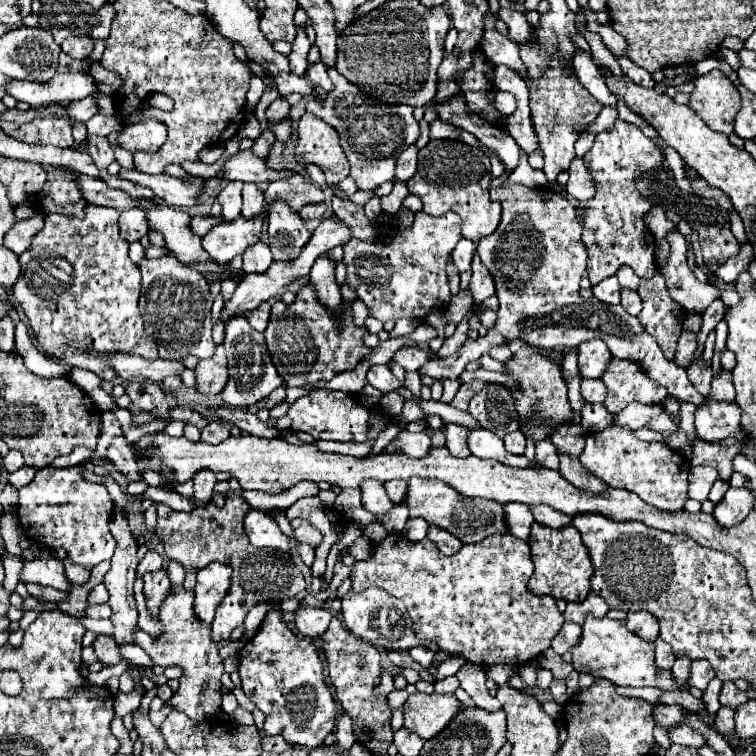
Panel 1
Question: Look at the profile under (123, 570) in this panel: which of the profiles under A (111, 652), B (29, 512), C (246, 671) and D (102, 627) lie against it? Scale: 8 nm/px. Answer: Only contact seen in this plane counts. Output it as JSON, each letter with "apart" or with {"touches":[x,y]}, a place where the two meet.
{"A":{"touches":[115,641]},"B":{"touches":[111,533]},"C":"apart","D":{"touches":[112,626]}}

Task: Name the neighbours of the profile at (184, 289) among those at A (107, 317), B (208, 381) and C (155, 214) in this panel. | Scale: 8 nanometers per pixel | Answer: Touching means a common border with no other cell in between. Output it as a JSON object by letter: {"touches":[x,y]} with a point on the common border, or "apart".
{"A":{"touches":[141,313]},"B":{"touches":[210,356]},"C":{"touches":[178,260]}}

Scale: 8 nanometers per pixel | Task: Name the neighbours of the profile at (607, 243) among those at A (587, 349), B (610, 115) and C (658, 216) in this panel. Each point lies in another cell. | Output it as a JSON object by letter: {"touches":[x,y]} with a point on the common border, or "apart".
{"A":"apart","B":{"touches":[607,129]},"C":{"touches":[647,225]}}

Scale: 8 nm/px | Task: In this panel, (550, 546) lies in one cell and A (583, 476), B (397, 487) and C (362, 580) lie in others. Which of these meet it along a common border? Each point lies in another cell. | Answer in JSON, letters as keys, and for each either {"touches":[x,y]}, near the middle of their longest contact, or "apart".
{"A":"apart","B":"apart","C":{"touches":[532,574]}}

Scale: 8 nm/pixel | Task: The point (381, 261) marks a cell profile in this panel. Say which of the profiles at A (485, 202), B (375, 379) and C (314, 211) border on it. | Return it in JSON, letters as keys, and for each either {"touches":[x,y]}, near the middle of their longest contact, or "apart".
{"A":{"touches":[443,215]},"B":"apart","C":"apart"}

